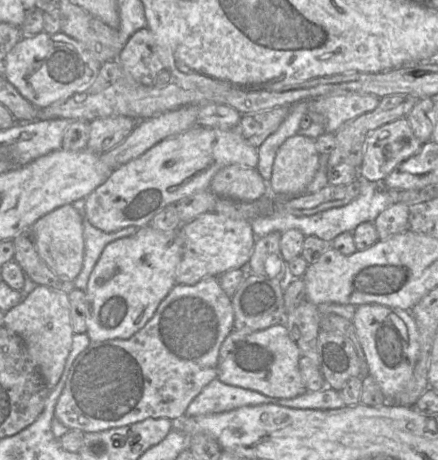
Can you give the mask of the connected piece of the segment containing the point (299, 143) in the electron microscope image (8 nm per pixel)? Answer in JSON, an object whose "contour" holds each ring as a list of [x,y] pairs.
{"contour":[[[295,134],[278,148],[269,188],[274,195],[297,196],[306,193],[319,168],[320,154],[312,137]]]}

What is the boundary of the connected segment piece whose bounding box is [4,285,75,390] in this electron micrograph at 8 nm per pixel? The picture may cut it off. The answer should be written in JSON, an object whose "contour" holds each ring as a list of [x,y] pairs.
{"contour":[[[38,285],[18,305],[5,313],[4,326],[22,338],[47,387],[53,389],[61,378],[75,334],[70,317],[68,294]]]}

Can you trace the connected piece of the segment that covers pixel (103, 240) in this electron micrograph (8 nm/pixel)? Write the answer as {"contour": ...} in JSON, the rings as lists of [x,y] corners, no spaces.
{"contour":[[[85,198],[72,203],[73,207],[82,216],[84,228],[84,260],[79,275],[73,281],[75,287],[86,293],[90,275],[107,244],[117,239],[134,235],[140,227],[128,226],[112,233],[106,233],[94,227],[86,217]]]}

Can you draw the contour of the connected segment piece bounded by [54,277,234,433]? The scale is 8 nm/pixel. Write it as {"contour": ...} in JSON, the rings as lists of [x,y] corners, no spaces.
{"contour":[[[207,277],[194,285],[175,284],[169,294],[160,302],[152,318],[129,339],[111,339],[91,341],[75,359],[64,389],[55,407],[55,418],[70,430],[78,429],[84,433],[101,432],[112,428],[123,427],[148,418],[167,418],[177,420],[183,417],[189,404],[212,380],[218,377],[219,351],[223,341],[234,330],[234,309],[231,298],[221,288],[218,277]]]}

